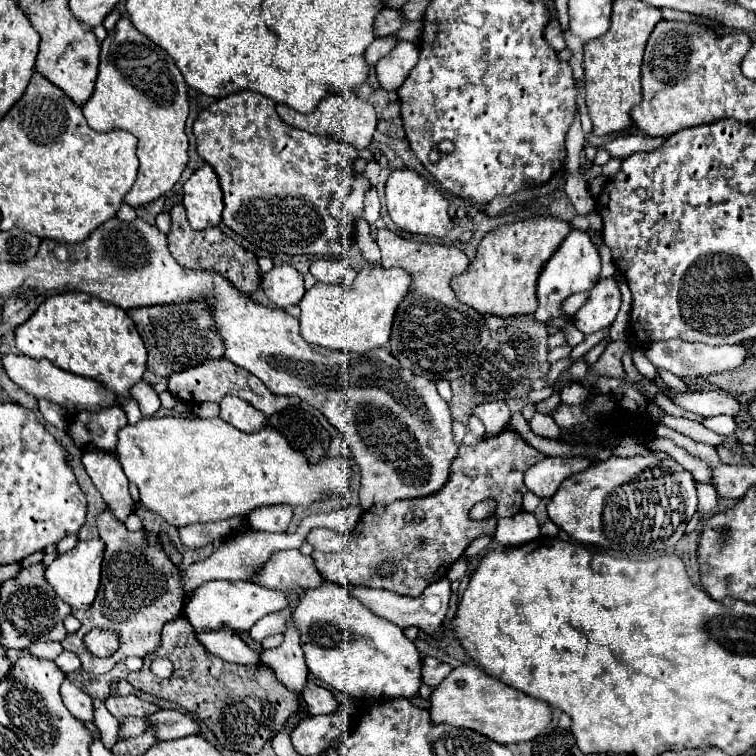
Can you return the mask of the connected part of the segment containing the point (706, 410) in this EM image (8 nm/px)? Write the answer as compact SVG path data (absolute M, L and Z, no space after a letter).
M689 390L687 396L669 392L677 404L681 404L685 410L693 414L701 414L705 418L709 416L719 416L719 414L729 414L737 416L741 412L741 402L729 396L727 392L699 392L699 390Z

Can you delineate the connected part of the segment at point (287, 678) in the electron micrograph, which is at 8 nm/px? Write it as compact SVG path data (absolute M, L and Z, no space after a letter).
M289 616L283 646L264 650L260 654L260 662L267 664L269 668L273 668L277 678L287 688L293 688L295 692L301 692L301 688L307 682L307 672L309 670L307 670L305 656L303 656L303 650L301 650L301 644L299 644L299 630L295 626L293 616Z

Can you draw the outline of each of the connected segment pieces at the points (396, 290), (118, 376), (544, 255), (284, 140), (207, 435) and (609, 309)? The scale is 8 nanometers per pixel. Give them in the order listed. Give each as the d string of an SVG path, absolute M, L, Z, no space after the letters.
M365 266L357 272L351 286L327 286L317 282L305 292L301 308L301 336L315 346L365 354L373 348L387 346L397 306L403 302L411 286L411 276L401 268Z
M65 292L65 294L57 294L45 300L37 308L37 312L25 324L21 324L21 328L17 328L15 342L21 354L35 360L47 358L55 366L67 372L99 380L115 394L129 394L131 386L141 380L145 372L145 362L147 362L147 350L143 346L139 332L135 330L133 320L127 316L127 312L113 304L105 304L103 300L95 296L87 296L85 292Z
M535 216L503 224L481 240L475 262L469 264L465 274L453 278L451 288L463 304L475 308L479 314L533 314L537 310L535 288L539 274L569 232L571 224L555 216Z
M241 90L213 102L193 124L197 152L217 172L225 194L223 224L273 254L339 258L351 248L355 236L355 218L343 208L343 200L353 190L353 164L359 154L341 140L321 138L283 124L275 106L275 100L259 92Z
M153 416L141 418L137 424L127 424L117 434L117 460L131 484L141 492L141 502L149 510L161 514L173 526L217 522L231 516L245 516L253 508L269 504L309 506L327 494L345 494L351 484L351 462L347 458L327 458L319 464L309 464L307 458L293 450L289 442L273 428L263 428L255 434L245 434L221 418L173 418Z
M613 278L601 280L591 292L583 308L575 314L573 324L585 334L595 334L603 328L609 328L619 312L621 294Z

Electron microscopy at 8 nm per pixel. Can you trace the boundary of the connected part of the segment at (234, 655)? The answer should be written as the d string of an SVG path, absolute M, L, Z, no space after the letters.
M223 628L223 630L203 630L197 632L197 640L215 656L237 662L237 664L253 664L259 662L259 654L253 652L237 632Z

